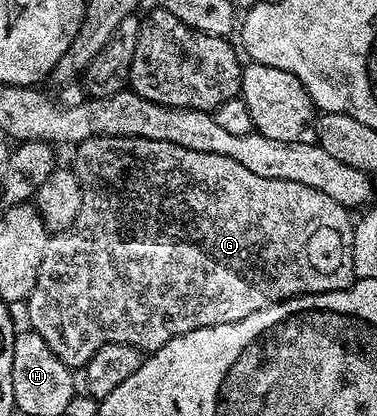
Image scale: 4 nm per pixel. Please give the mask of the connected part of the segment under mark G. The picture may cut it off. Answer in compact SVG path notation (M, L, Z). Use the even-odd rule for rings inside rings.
M90 137L78 144L75 151L74 170L82 185L82 209L78 209L78 217L74 217L74 225L70 225L70 229L57 231L49 238L46 245L46 257L42 257L42 265L38 269L38 281L26 300L26 308L28 307L27 326L36 331L38 337L42 337L42 341L46 341L46 345L50 345L54 354L70 369L83 368L90 361L90 357L94 357L94 353L98 353L98 349L102 349L102 345L121 343L122 345L136 347L139 351L151 353L162 349L162 345L166 345L166 341L174 341L174 337L185 335L194 329L242 321L242 317L250 317L250 313L258 313L258 309L266 309L275 303L283 303L285 299L295 299L298 295L321 295L327 291L345 291L358 278L354 269L354 237L352 236L354 219L348 216L351 215L349 208L343 207L338 201L334 201L334 197L326 197L326 193L315 191L306 185L298 185L298 181L274 181L270 177L258 177L258 173L250 173L250 169L238 165L238 161L230 161L230 157L222 157L218 153L198 153L194 149L182 149L182 145L170 145L170 141L150 141L142 137Z

